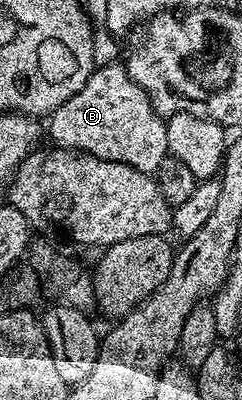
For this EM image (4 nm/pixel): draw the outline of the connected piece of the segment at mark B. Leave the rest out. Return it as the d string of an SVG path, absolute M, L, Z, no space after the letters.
M111 62L98 66L87 77L87 85L71 97L71 101L63 101L59 109L50 111L47 116L47 135L58 147L66 147L68 151L90 151L95 157L103 157L107 161L119 161L123 165L131 165L131 169L155 173L161 162L169 154L167 145L166 120L151 105L147 93L129 76L124 66Z

